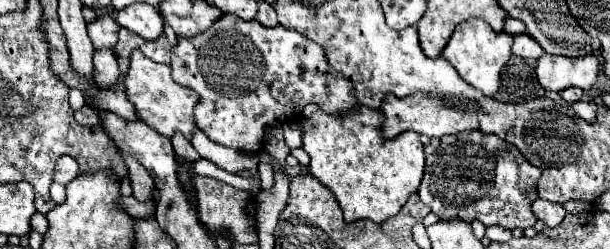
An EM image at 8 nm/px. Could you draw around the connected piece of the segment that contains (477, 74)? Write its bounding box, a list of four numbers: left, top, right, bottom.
[442,19,514,95]

